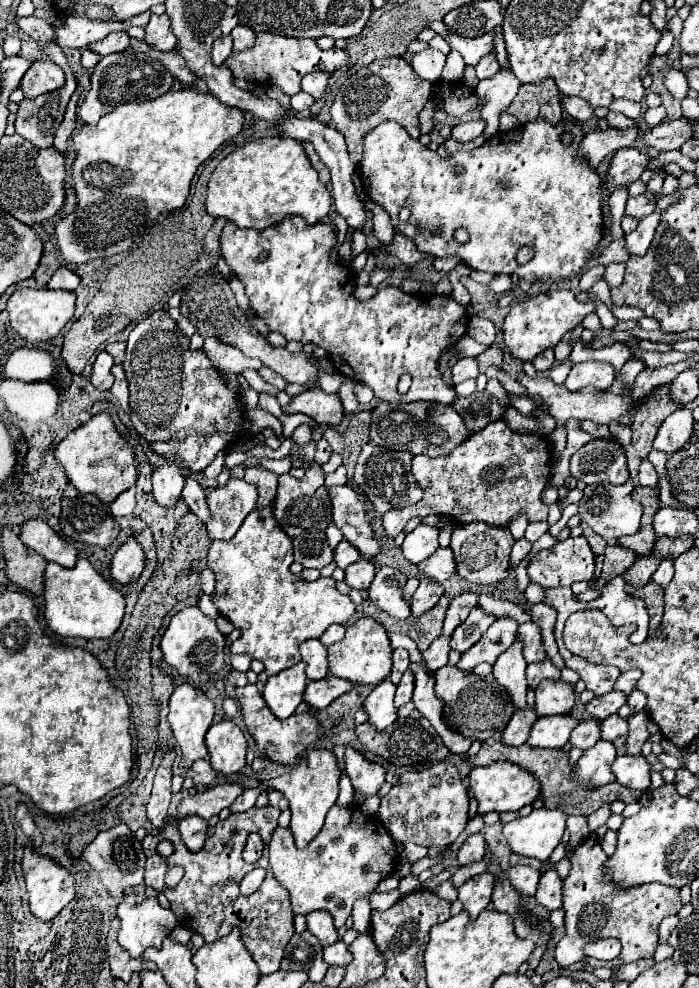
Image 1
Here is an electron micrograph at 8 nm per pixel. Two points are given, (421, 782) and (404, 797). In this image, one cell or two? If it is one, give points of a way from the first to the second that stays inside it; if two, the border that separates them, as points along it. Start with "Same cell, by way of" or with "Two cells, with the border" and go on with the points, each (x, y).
Same cell, by way of (411, 790)

